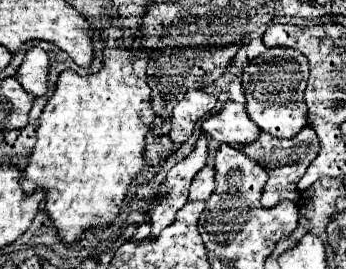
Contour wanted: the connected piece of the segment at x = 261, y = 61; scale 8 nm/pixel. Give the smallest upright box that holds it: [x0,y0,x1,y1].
[242,47,310,137]

